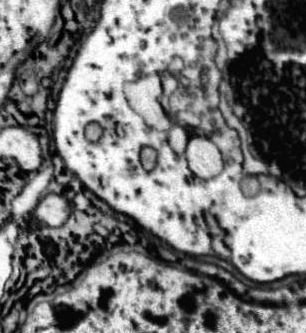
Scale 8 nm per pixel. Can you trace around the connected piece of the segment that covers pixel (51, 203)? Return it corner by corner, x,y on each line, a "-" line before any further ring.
49,193
39,201
39,207
35,209
35,219
49,227
59,227
67,221
71,213
71,203
61,193

